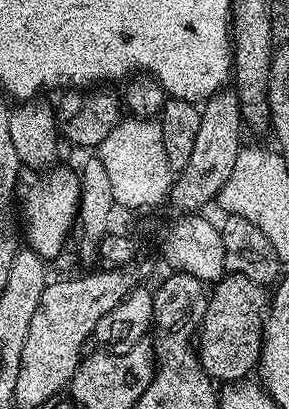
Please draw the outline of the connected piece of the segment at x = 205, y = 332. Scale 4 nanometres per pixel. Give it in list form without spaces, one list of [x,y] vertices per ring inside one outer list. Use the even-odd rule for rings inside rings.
[[[229,273],[207,298],[206,315],[199,324],[201,342],[197,341],[195,345],[201,368],[217,383],[232,383],[248,378],[261,356],[261,338],[270,302],[266,286],[238,273]]]

